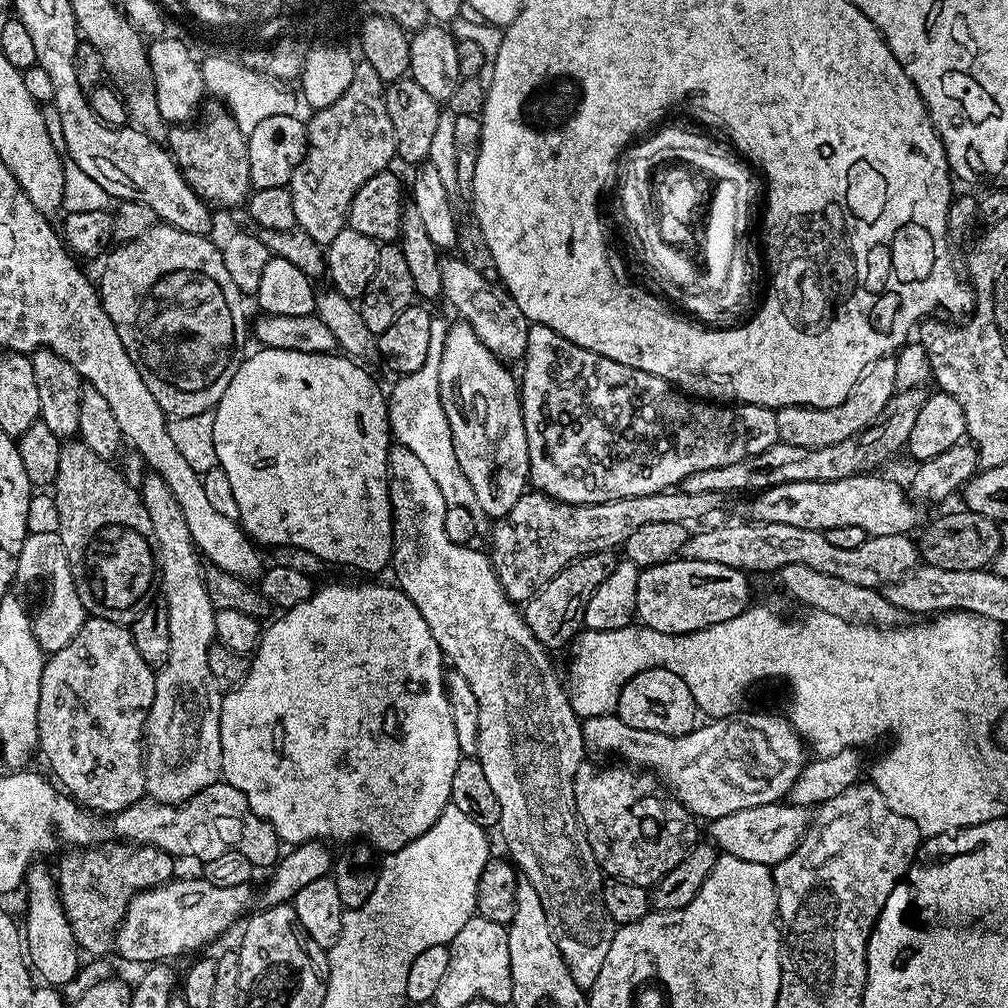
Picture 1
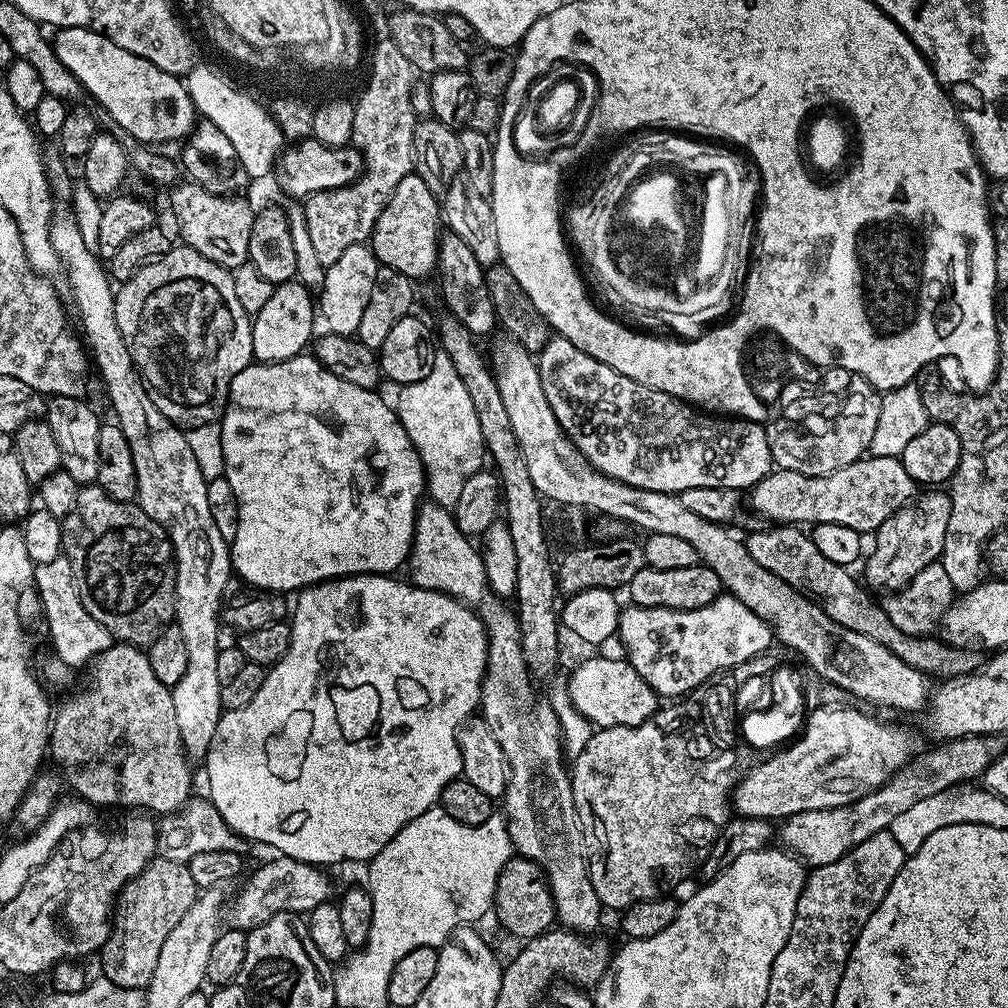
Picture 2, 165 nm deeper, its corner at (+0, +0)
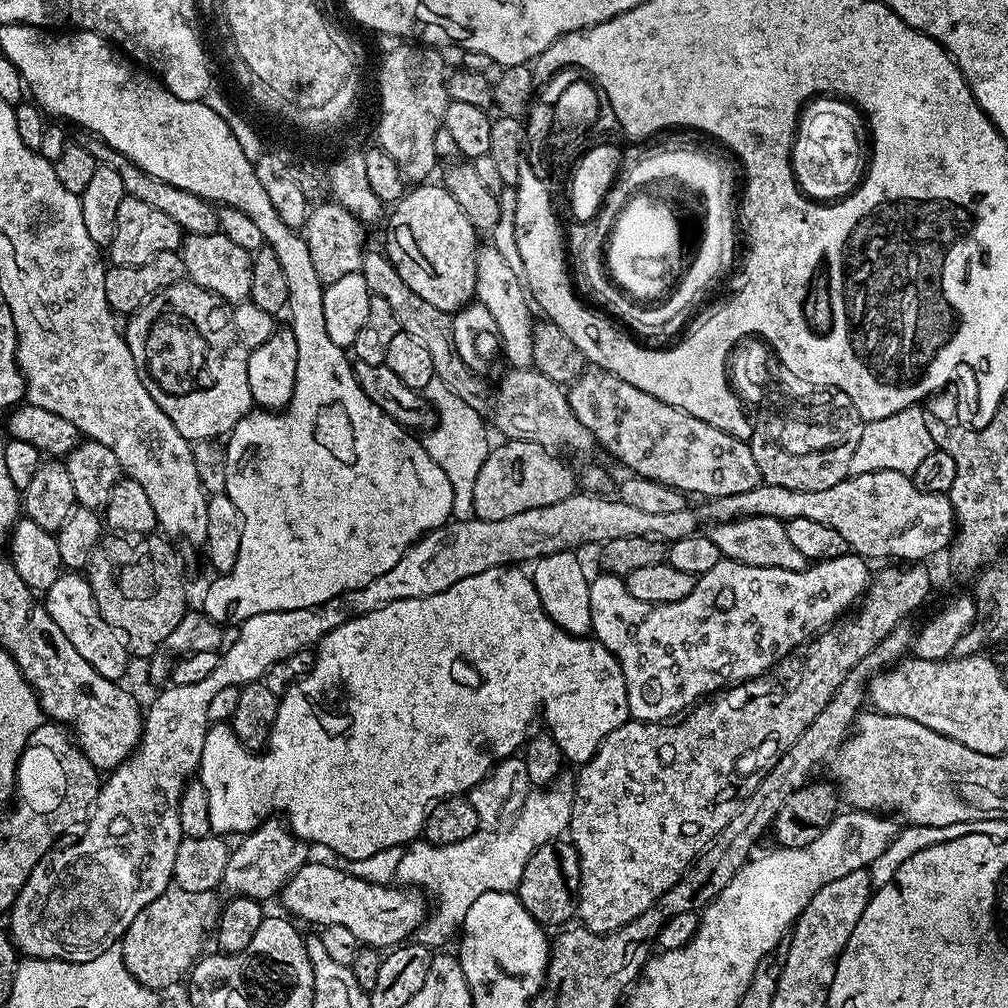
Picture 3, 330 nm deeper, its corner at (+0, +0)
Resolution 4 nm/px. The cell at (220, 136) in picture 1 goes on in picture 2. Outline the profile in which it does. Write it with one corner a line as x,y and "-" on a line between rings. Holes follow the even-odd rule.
177,182
171,185
170,192
172,216
184,239
181,241
187,247
198,250
202,258
210,258
210,262
218,262
218,266
229,270
248,263
250,226
254,226
256,212
243,200
243,195
220,196
193,182

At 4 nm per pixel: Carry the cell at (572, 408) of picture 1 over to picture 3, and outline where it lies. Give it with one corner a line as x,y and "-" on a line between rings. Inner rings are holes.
595,366
589,367
578,379
572,381
567,393
570,410
574,410
578,422
590,430
601,449
604,447
614,459
621,460
629,468
629,473
662,482
685,494
697,492
700,496
712,496
711,498
746,494
762,483
758,462
754,462
749,441
734,438
726,434
726,430
718,430
710,426
710,422
702,422
702,418
694,418
694,414
686,414
646,394
646,390
638,390
638,386
630,386
630,382
614,374

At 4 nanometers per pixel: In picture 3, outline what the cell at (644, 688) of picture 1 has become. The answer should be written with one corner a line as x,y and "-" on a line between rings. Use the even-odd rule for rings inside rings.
516,566
482,570
482,574
462,578
462,582
454,582
454,586
433,596
390,602
361,616
353,616
342,626
330,630
320,639
315,649
316,661
312,669
301,680
291,684
280,697
272,732
268,736
266,747
259,754
242,746
227,723
213,723
206,734
206,742
202,745
202,758
198,769
198,778
202,786
206,786
206,798
210,798
212,832
247,834
263,821
279,814
281,817
288,816
284,818
297,840
305,841
312,846
321,844
322,847
329,848
332,854
351,860
370,858
370,854
378,854
378,850
407,846
423,833
428,809
437,800
466,794
474,785
482,782
482,778
488,776
499,760
517,755
518,749
530,736
528,727
531,726
539,708
544,711
544,720
548,723
547,731
561,748
563,759
568,762
573,760
576,766
583,766
598,750
606,734
618,730
618,726
622,726
630,718
624,675
620,663
595,638
572,636
569,632
561,630
545,614
542,602
538,598
538,590
532,584
531,575
527,571
520,571
524,570

